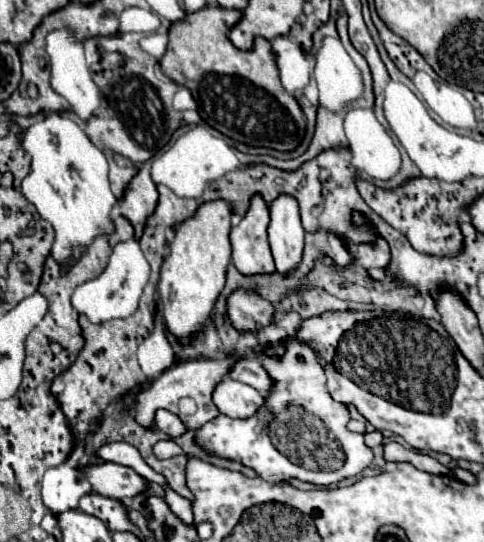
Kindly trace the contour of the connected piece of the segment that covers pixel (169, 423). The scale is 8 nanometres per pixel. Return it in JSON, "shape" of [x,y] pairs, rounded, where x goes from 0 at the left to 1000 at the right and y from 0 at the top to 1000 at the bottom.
{"shape":[[[324,756],[320,782],[324,782],[324,790],[333,797],[341,797],[353,808],[366,808],[366,804],[374,804],[386,793],[382,782],[370,775],[370,768],[357,764],[357,760],[349,760],[349,756]]]}

